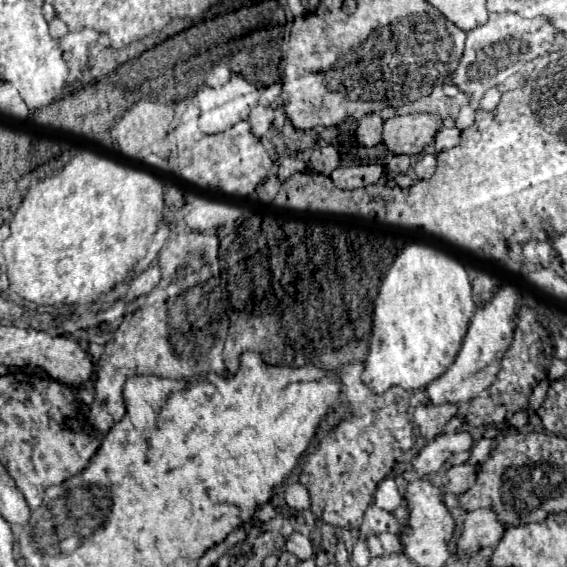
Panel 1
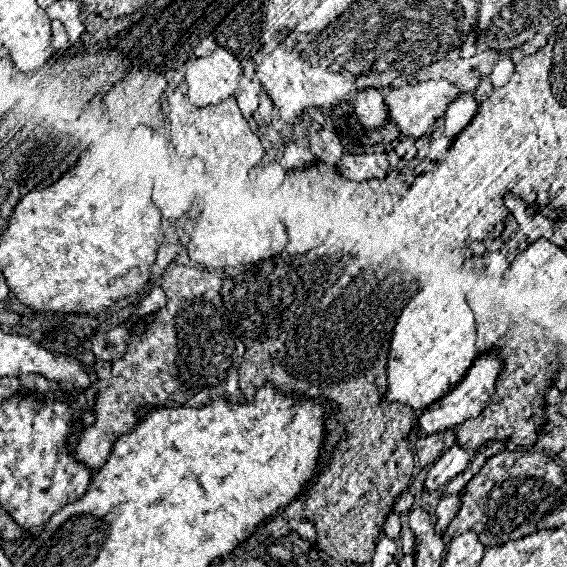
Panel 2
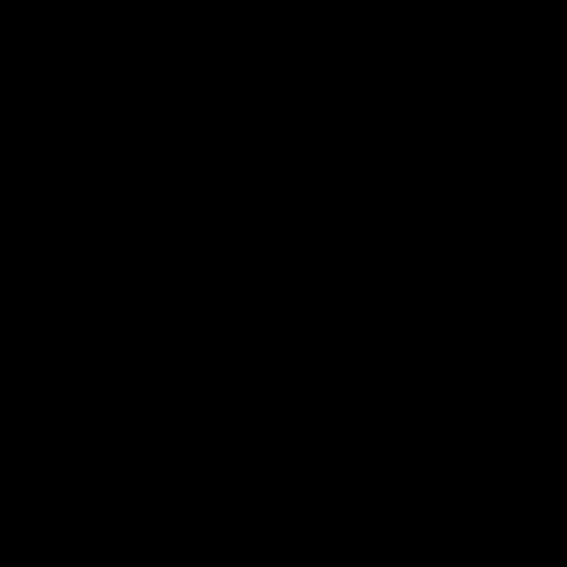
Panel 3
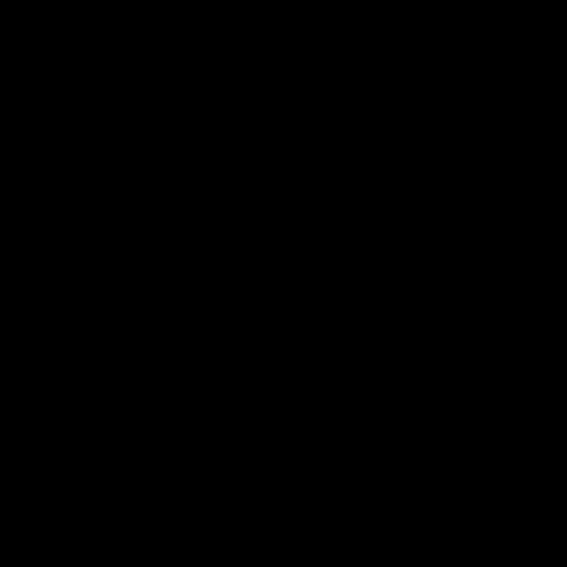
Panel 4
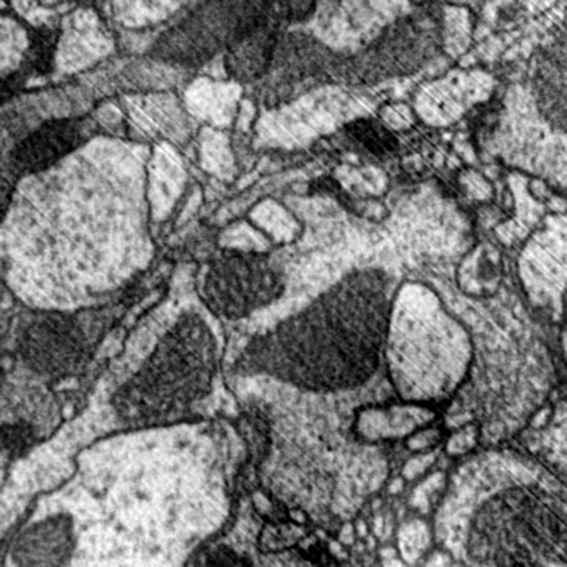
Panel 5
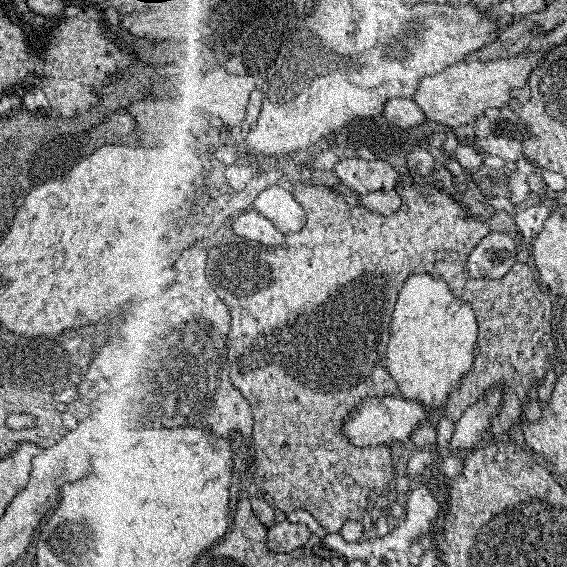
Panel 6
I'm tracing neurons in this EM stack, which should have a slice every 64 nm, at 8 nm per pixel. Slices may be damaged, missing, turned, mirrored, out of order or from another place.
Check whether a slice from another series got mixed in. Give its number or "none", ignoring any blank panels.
none

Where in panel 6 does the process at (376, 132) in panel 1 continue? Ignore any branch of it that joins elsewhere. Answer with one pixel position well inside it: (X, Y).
(404, 114)

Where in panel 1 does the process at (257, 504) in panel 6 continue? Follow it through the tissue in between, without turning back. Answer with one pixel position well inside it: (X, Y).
(296, 496)

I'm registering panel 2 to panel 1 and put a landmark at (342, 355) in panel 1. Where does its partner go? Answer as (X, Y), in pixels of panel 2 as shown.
(353, 375)

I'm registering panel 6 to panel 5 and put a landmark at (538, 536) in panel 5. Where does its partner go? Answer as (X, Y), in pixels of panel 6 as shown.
(548, 550)

